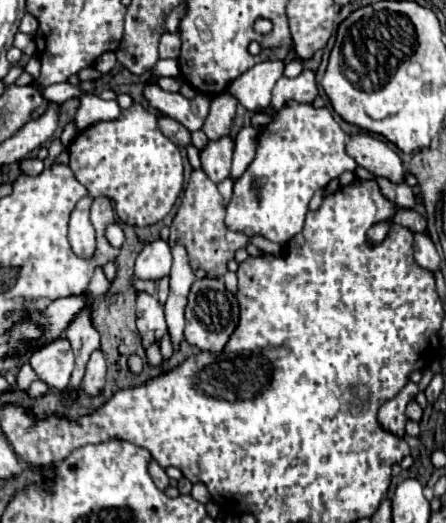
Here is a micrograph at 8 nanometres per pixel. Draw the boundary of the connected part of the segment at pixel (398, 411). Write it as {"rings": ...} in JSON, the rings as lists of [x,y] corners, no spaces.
{"rings":[[[409,381],[400,394],[396,394],[396,398],[384,402],[384,406],[378,412],[378,422],[382,424],[384,430],[396,434],[396,436],[404,436],[404,426],[406,426],[406,404],[416,396],[419,392],[418,384]]]}

